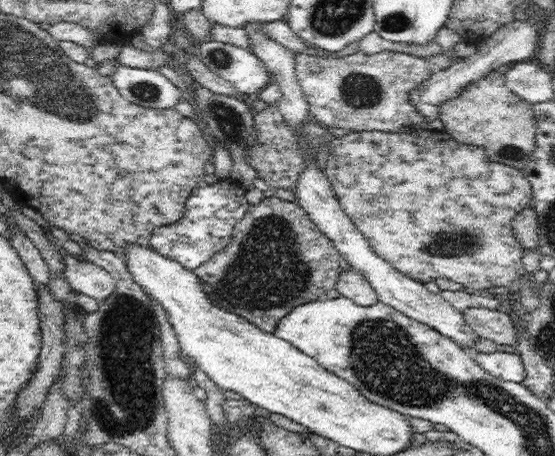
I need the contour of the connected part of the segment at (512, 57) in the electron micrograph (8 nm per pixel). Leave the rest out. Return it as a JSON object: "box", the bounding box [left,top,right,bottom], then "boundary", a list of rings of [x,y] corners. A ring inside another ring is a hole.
{"box":[409,20,539,121],"boundary":[[[516,20],[514,23],[503,25],[494,31],[490,37],[486,37],[484,43],[480,43],[476,53],[467,59],[455,60],[448,69],[436,69],[428,81],[417,85],[409,93],[410,103],[428,121],[438,119],[440,117],[440,105],[444,101],[456,99],[468,85],[483,79],[489,72],[497,69],[504,70],[515,63],[528,61],[532,55],[535,55],[538,45],[539,35],[534,22]]]}

